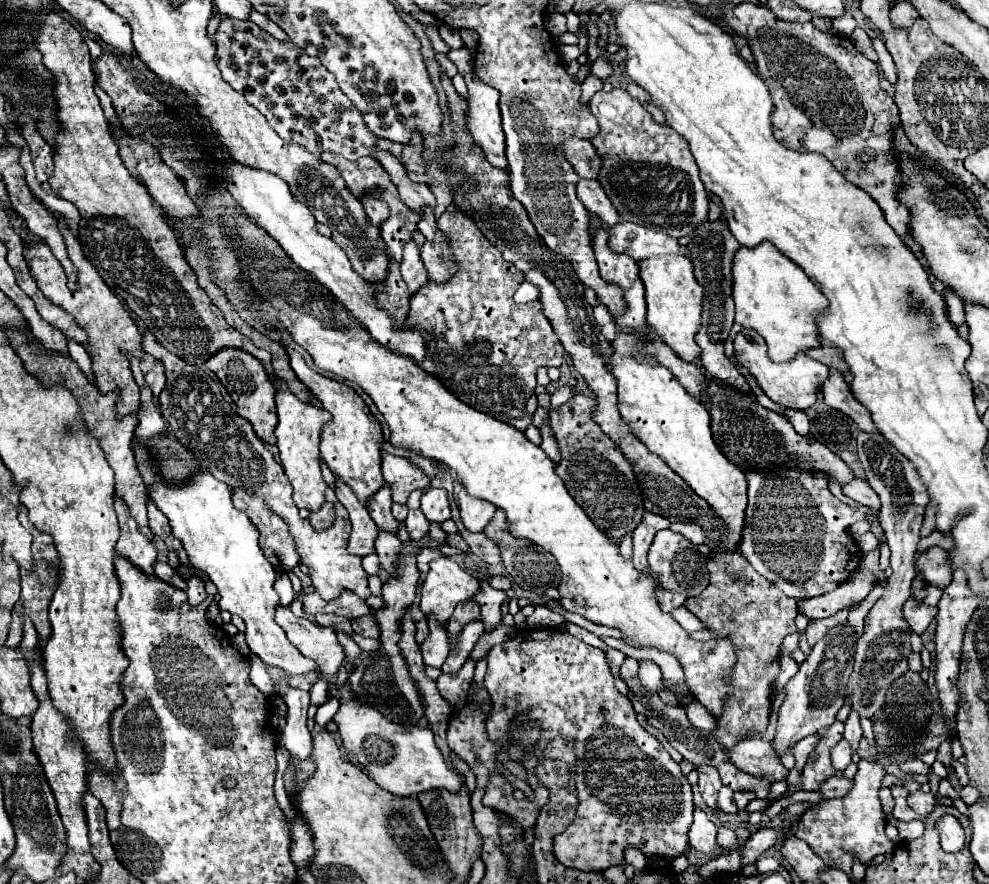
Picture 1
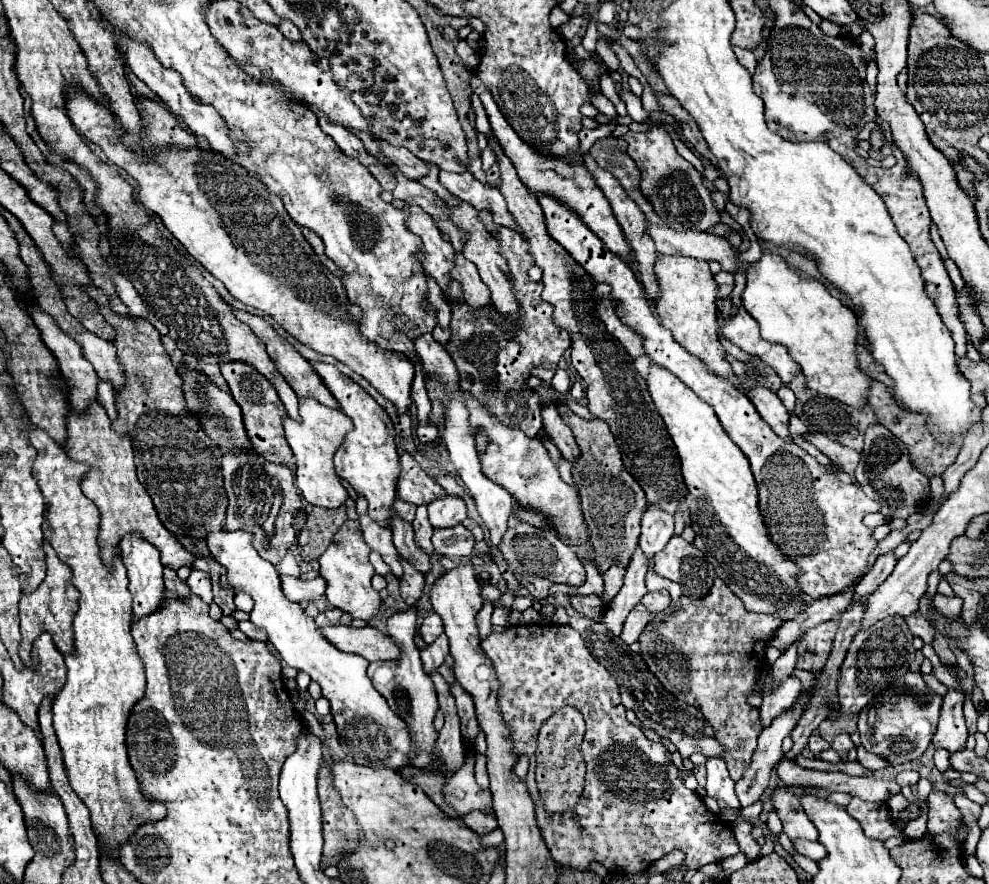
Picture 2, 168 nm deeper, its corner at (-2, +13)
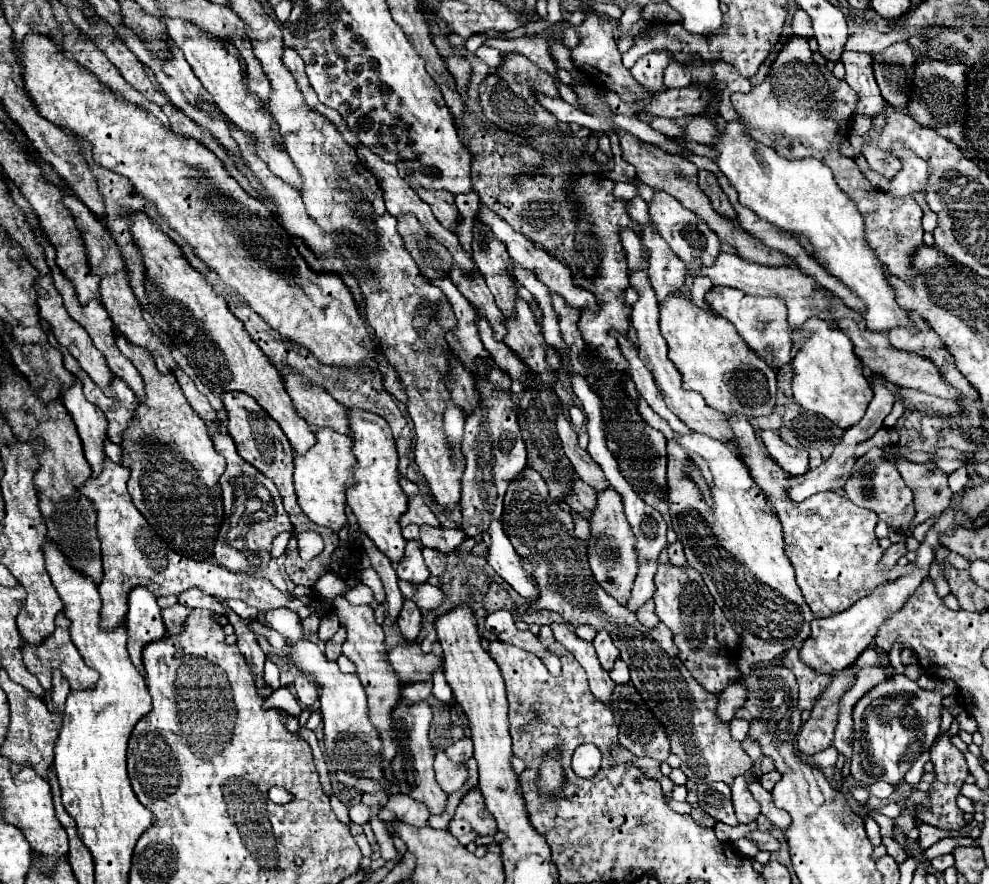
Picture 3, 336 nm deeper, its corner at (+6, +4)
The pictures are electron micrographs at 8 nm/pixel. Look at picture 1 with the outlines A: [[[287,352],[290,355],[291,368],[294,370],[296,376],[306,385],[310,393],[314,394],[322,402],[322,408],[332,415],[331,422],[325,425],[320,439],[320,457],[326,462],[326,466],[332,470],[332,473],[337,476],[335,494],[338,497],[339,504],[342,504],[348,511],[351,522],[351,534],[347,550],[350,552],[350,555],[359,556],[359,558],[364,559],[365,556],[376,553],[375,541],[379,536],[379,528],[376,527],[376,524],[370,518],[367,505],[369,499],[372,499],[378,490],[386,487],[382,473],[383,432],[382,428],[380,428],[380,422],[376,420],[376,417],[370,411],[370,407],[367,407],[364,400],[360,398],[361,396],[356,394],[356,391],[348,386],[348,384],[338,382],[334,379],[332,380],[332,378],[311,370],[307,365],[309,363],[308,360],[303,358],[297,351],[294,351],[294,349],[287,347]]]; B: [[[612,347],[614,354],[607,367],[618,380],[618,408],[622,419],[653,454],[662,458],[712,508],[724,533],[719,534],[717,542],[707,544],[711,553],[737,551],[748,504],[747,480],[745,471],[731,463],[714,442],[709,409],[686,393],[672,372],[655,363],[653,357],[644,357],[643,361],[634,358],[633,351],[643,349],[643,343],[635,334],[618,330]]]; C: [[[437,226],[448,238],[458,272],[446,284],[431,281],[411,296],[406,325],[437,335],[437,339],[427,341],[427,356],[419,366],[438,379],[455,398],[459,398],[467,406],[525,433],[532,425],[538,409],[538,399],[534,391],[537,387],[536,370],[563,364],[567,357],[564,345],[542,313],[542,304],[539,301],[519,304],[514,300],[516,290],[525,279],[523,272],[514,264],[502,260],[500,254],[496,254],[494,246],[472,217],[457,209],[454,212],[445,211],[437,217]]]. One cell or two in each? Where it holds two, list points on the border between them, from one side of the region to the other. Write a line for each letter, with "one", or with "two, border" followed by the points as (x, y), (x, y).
A: two, border (337, 478), (339, 477), (366, 507)
B: one
C: one

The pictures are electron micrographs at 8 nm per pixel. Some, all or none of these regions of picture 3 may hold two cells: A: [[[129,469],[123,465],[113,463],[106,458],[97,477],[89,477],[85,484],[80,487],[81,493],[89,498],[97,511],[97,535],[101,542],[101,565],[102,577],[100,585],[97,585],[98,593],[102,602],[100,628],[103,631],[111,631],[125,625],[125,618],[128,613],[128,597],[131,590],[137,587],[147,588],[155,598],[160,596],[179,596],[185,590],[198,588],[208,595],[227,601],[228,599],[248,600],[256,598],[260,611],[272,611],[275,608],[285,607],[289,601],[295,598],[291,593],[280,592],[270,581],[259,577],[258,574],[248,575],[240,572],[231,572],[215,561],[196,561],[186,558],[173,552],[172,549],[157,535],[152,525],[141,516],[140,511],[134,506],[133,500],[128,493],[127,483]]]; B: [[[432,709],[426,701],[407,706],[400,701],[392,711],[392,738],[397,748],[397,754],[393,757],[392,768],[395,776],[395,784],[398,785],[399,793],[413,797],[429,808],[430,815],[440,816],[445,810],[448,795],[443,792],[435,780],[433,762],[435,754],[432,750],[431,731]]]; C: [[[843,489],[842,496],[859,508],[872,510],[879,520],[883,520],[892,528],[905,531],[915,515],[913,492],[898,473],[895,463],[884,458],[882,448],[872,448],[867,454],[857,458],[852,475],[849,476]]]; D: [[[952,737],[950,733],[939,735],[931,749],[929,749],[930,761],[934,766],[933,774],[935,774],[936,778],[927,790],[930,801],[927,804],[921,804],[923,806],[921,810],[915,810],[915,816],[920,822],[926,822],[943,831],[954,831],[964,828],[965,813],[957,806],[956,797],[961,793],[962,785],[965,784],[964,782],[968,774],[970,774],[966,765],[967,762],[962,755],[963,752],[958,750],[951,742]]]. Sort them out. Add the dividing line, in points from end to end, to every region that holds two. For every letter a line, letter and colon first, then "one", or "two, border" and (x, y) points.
A: one
B: one
C: one
D: one

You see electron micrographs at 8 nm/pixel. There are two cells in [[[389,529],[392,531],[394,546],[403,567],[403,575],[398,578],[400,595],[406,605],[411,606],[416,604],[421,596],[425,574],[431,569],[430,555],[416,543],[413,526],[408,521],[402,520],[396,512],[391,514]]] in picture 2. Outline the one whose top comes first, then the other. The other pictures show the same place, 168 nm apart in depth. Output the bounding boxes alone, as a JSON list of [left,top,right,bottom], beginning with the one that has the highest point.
[[389,512,431,574],[398,557,425,606]]

